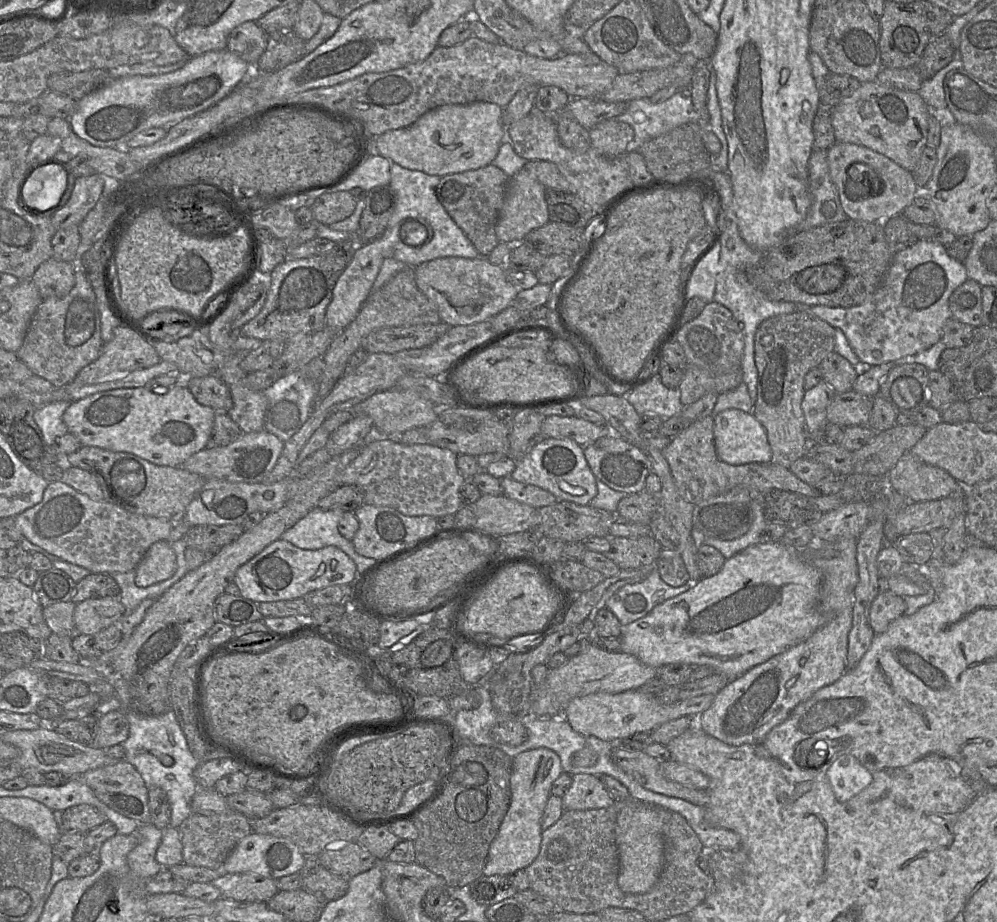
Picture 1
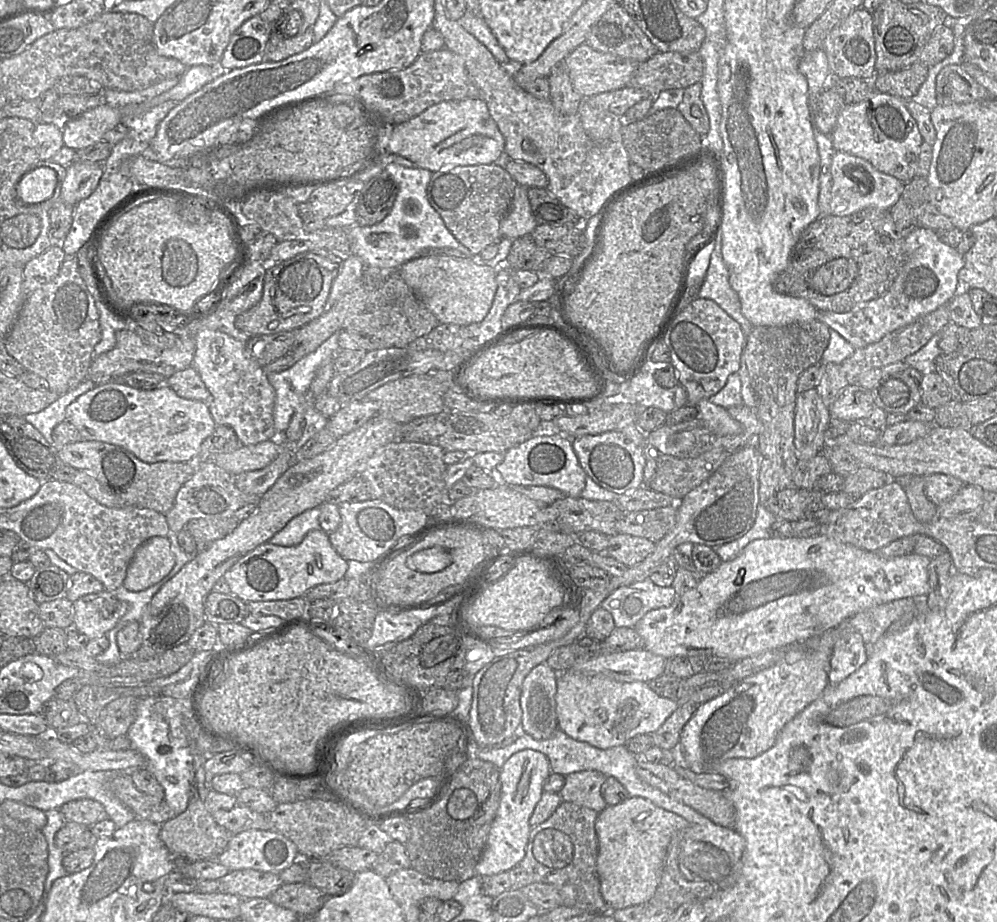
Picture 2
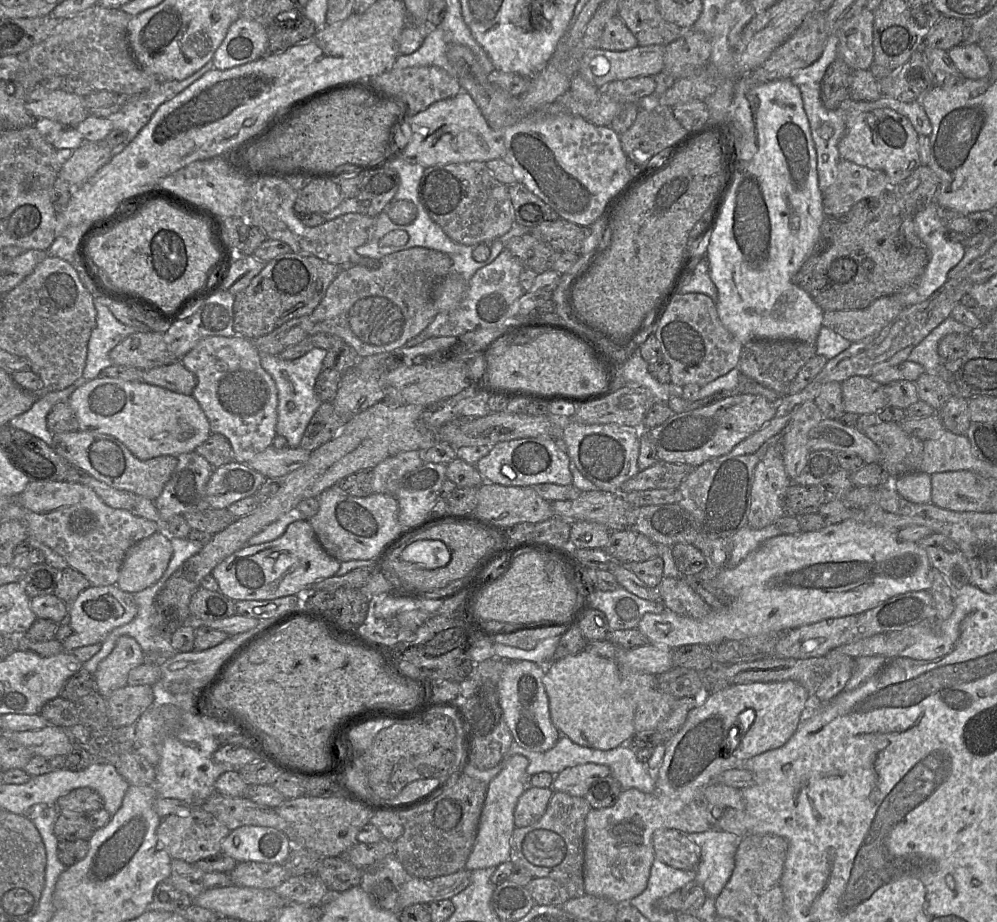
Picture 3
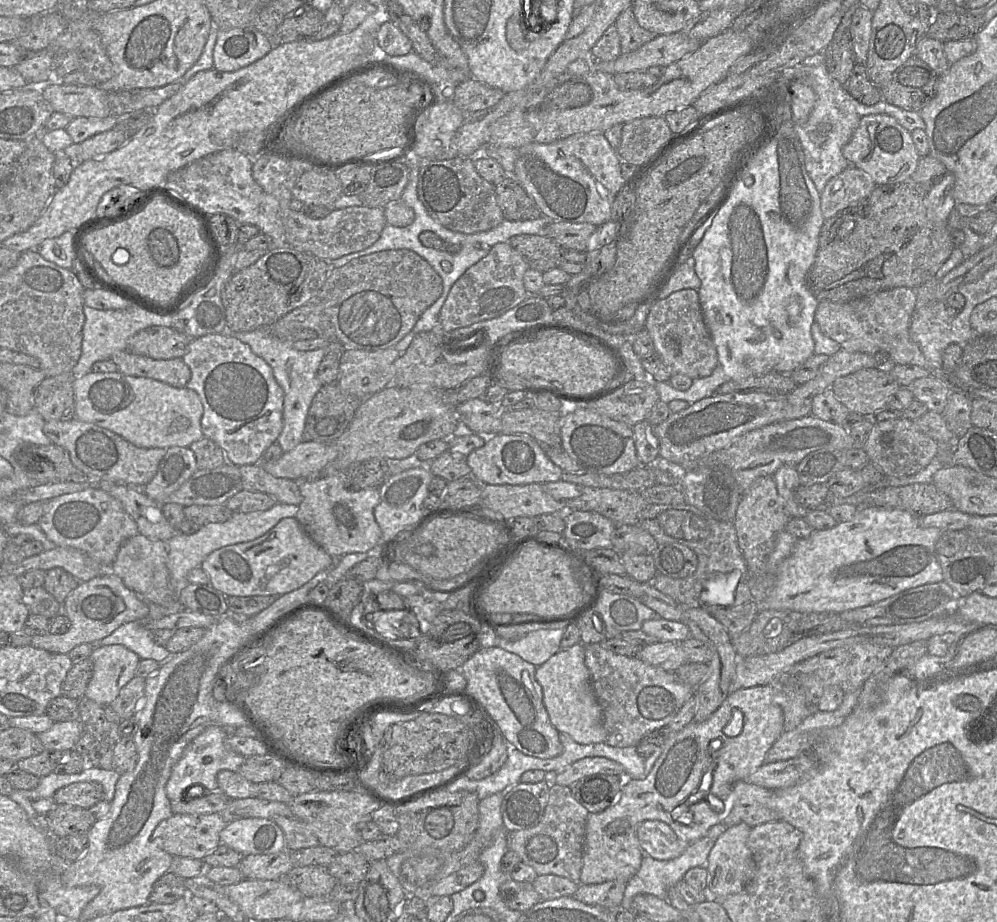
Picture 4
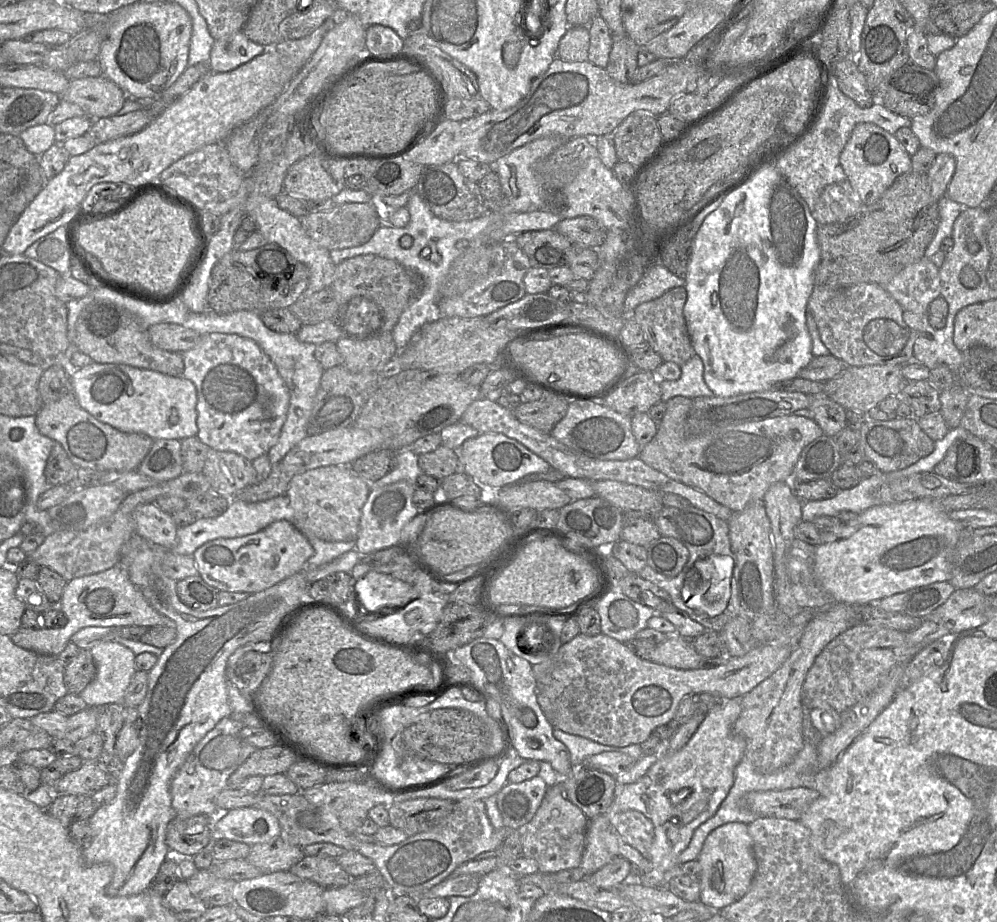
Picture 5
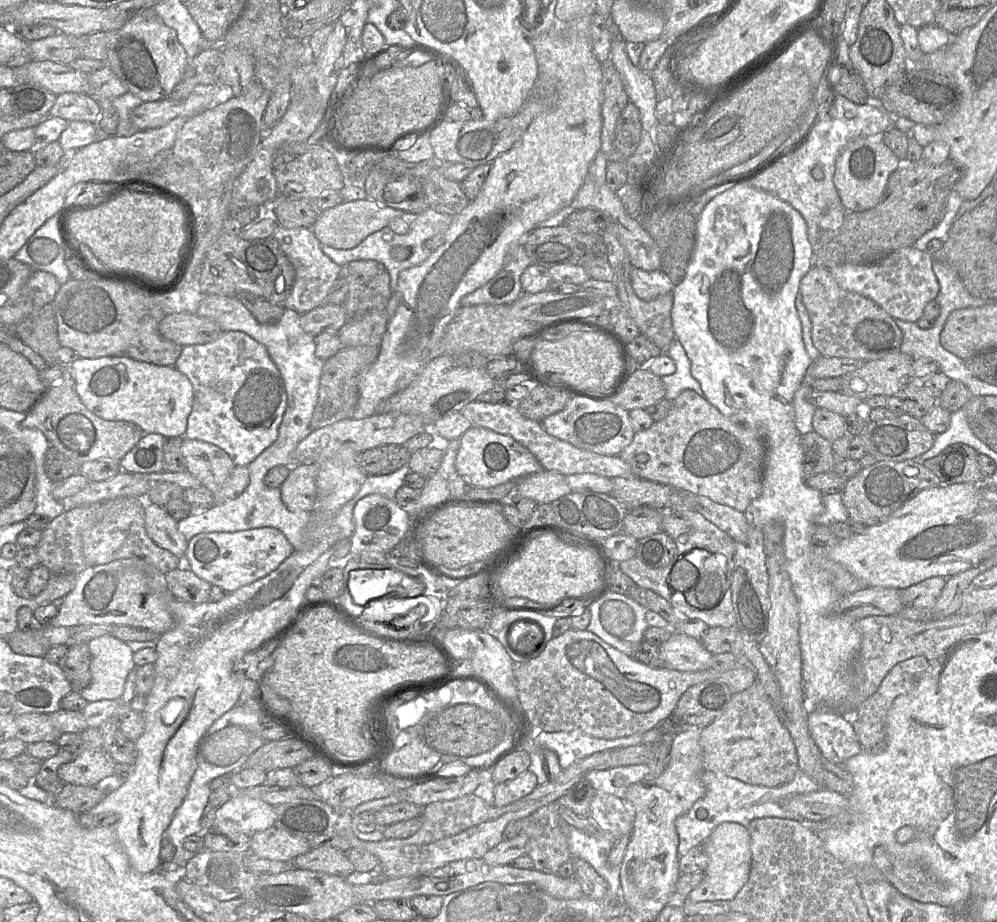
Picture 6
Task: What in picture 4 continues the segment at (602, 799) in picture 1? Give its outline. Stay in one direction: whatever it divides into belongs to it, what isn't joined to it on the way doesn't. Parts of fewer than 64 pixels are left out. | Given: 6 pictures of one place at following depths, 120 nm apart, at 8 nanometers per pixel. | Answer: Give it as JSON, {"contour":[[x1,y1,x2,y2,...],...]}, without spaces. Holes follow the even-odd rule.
{"contour":[[586,757,574,762,558,773,555,783,570,787,578,780,593,774,608,774,624,777,624,768,618,762,605,757]]}

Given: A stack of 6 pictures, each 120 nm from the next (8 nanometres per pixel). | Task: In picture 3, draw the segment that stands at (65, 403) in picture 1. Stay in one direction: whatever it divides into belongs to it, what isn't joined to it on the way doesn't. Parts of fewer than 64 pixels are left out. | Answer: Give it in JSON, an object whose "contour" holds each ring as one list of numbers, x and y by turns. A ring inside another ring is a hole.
{"contour":[[80,377,74,384,63,390,39,393,32,407,11,419,8,424,40,438,52,447,53,433,47,427,47,415,57,403,68,401,72,393,86,381]]}

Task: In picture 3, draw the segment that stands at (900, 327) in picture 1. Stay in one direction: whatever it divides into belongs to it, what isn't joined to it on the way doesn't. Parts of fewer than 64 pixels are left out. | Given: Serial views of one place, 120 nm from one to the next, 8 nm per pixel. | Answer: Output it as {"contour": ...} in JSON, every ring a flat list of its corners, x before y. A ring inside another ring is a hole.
{"contour":[[936,202,928,204,924,209,917,212,913,219,917,235,926,246,929,257,928,263,918,280,912,285,900,291,900,302,905,306,919,304,934,295,949,279,949,271,963,258,966,247,962,243,952,242,947,238,947,229,943,226]]}

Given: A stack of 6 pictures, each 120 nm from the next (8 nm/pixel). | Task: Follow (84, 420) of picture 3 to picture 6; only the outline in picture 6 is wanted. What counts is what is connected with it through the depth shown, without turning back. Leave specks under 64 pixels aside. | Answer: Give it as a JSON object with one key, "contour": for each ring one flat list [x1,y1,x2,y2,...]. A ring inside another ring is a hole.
{"contour":[[101,357,96,359,80,358,70,365,73,378,75,380,75,389,82,403,96,416,109,421,127,421,134,423,142,428,145,433,161,434,166,439,174,437,185,437,188,417,192,411,193,388,190,380,172,366,158,366,155,364,134,360,128,357]]}

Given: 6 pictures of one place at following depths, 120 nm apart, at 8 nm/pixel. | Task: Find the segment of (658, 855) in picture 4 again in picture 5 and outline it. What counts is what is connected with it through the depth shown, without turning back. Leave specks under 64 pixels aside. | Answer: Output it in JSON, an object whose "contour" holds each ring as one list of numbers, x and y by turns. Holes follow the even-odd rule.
{"contour":[[627,810,614,817,613,827,626,844,647,855,654,837,654,826,647,817,638,811]]}

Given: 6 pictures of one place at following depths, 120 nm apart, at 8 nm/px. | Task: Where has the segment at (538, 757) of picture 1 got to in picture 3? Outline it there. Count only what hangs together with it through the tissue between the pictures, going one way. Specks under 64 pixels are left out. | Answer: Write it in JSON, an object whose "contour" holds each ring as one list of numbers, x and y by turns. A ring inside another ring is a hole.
{"contour":[[514,755,505,768,488,784,476,840,465,866,468,871,497,867,510,860,510,839,516,828,513,814,519,797,529,786,526,772,528,763,525,756]]}

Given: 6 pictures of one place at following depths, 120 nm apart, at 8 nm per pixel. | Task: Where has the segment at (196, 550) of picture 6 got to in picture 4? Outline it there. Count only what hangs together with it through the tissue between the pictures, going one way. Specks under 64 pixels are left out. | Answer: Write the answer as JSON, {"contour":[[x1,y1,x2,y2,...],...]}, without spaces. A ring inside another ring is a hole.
{"contour":[[283,518,264,535,210,553,201,564,211,585,225,596,281,596,333,566,333,558,304,531,296,518]]}

